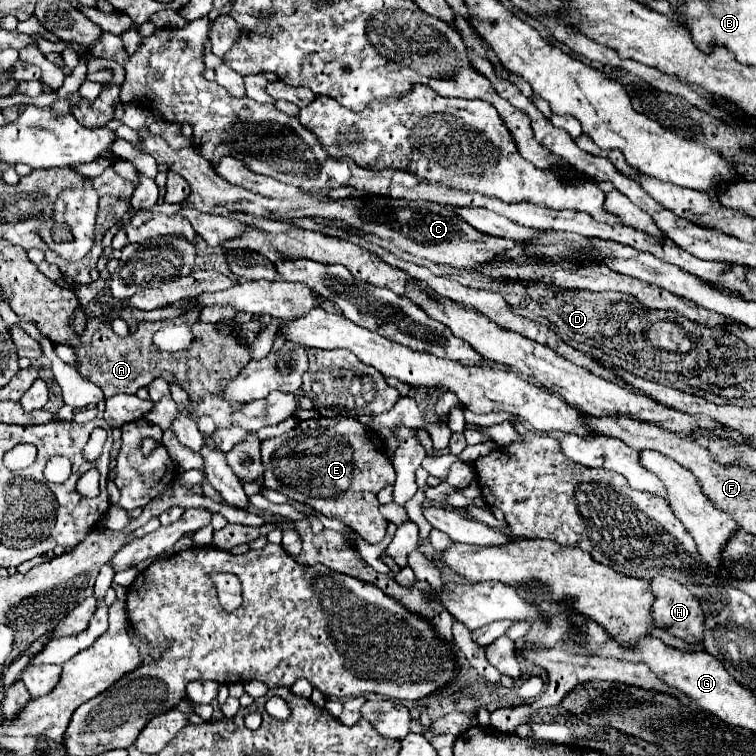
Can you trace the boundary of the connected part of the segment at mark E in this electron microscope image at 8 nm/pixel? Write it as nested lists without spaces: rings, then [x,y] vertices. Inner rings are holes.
[[[356,417],[306,419],[288,433],[262,441],[264,487],[294,501],[308,503],[326,517],[342,521],[368,543],[378,543],[386,533],[388,521],[378,511],[376,495],[394,483],[394,467],[384,457],[382,441],[378,439],[378,453],[372,449],[372,441],[372,433]],[[372,455],[378,457],[374,459]]]

